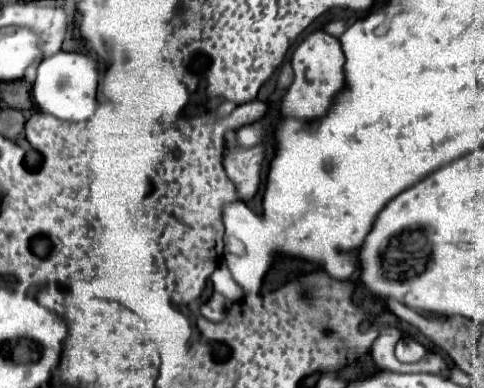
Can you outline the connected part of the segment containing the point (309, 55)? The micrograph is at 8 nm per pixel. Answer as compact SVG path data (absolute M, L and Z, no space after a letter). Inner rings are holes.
M316 30L308 34L292 54L294 82L282 98L280 112L286 116L298 116L302 120L314 120L328 112L332 98L344 86L344 54L338 38L326 34L324 30Z

